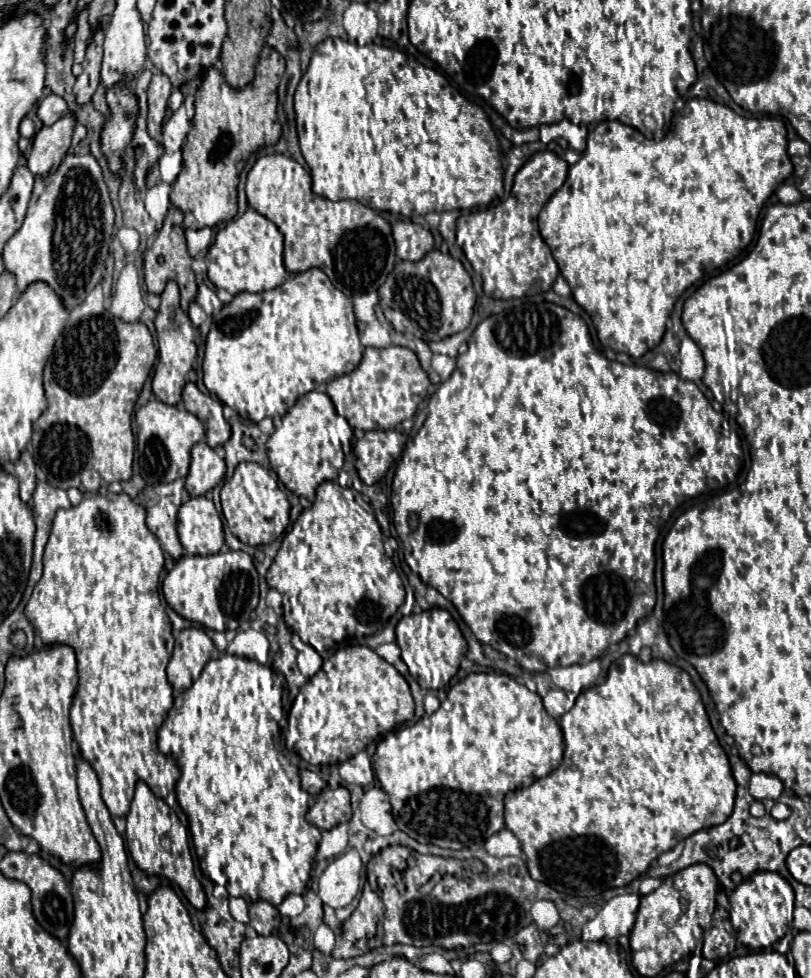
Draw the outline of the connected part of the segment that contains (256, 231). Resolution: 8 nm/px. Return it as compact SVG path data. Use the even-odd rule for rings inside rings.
M248 209L242 217L228 221L214 237L210 251L204 261L208 265L208 279L216 289L224 289L232 295L248 291L262 293L278 287L286 279L286 269L282 263L282 235L278 227L264 215ZM244 253L244 255L238 255Z

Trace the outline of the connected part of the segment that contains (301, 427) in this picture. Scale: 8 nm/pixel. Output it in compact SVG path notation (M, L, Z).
M310 391L288 409L282 419L282 427L270 435L266 449L272 469L286 489L314 501L316 487L322 481L338 477L345 460L342 444L351 444L352 437L352 428L345 418L337 414L330 397L320 391Z

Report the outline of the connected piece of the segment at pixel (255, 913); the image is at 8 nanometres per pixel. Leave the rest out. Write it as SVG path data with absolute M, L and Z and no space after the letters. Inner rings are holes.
M268 901L250 903L250 925L258 935L270 935L280 925L280 913Z

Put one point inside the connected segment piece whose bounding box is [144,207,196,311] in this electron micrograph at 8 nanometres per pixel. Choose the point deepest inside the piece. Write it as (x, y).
(167, 258)

